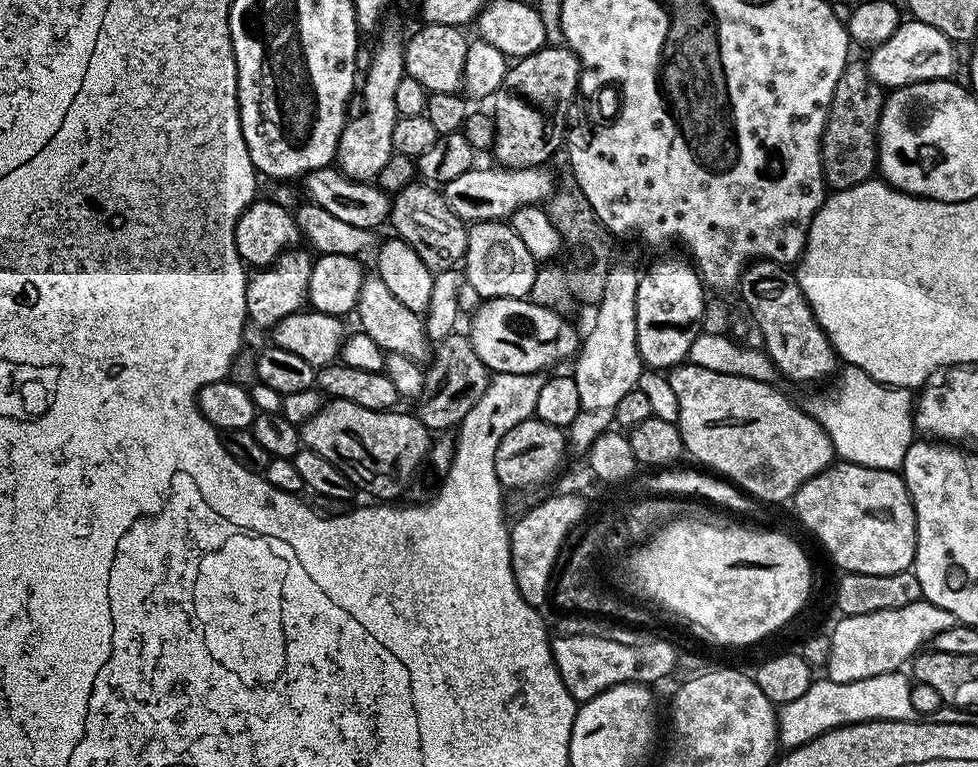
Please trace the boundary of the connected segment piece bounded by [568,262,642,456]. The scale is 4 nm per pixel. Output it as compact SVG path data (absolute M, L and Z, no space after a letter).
M616 262L608 269L604 293L599 304L595 305L594 308L596 321L593 322L588 336L586 332L583 337L578 349L578 355L574 360L574 365L576 364L574 375L578 386L579 412L577 417L574 418L574 422L568 427L569 451L572 454L587 455L593 441L613 425L619 400L625 394L630 394L630 390L639 385L642 361L638 354L638 338L636 337L636 295L638 294L640 277L641 273L639 271L635 272L628 264Z

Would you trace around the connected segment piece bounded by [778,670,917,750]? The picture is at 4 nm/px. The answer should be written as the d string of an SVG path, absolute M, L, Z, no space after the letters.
M900 670L878 674L874 678L862 678L849 684L827 678L817 679L802 698L779 709L779 743L791 750L809 744L832 728L841 728L847 724L861 724L867 720L916 720L914 706L910 706L911 689L909 677Z

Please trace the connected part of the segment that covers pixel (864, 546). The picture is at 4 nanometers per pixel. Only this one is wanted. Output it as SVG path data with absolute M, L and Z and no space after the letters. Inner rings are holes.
M833 462L796 491L795 504L801 522L820 539L840 570L894 574L911 569L916 553L916 515L899 471Z

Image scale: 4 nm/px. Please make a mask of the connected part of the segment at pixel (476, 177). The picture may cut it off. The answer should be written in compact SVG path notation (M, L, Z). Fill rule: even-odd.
M473 166L468 172L459 174L458 178L443 185L442 195L446 206L465 222L478 220L507 221L515 214L517 208L528 204L539 205L547 201L554 191L554 176L544 166L535 168L480 168Z

